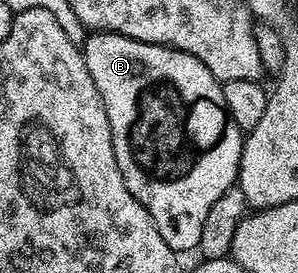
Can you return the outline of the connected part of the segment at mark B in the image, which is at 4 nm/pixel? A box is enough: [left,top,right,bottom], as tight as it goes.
[81,32,244,254]

